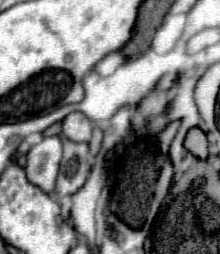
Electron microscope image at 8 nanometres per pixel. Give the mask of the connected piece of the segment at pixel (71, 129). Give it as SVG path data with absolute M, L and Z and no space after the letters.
M72 112L62 120L62 136L72 142L88 142L92 136L92 122L84 114Z

